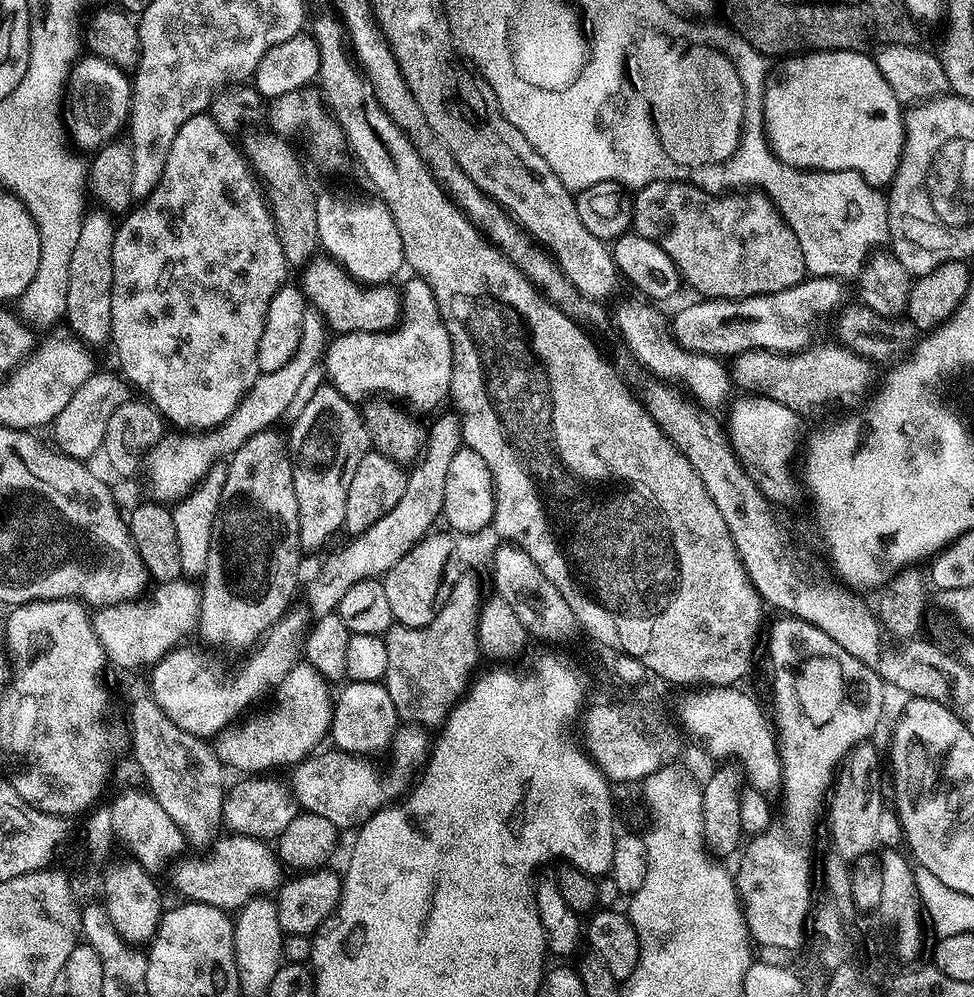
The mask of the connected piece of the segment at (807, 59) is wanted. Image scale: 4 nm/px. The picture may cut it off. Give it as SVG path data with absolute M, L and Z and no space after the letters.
M805 52L781 59L764 81L764 133L783 164L814 172L860 172L877 186L891 185L904 149L904 112L875 59L862 52Z

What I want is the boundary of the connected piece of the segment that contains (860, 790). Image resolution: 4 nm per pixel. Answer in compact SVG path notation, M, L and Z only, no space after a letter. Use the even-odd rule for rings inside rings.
M872 742L857 744L840 765L830 799L826 804L826 824L832 835L834 852L847 862L871 853L877 847L877 825L886 801L880 797L880 756Z

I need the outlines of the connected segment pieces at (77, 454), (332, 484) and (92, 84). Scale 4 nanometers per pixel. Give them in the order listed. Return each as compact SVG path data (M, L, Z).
M93 371L90 378L86 378L86 382L82 382L82 386L78 386L78 390L74 390L74 394L70 398L70 402L66 402L66 406L62 409L62 414L58 414L50 425L52 436L56 439L55 447L59 449L65 456L72 456L81 462L91 461L91 456L101 451L104 447L104 435L106 434L106 422L110 422L110 414L114 414L114 410L118 410L118 406L122 406L125 402L133 399L134 392L127 380L119 371L100 372Z
M322 386L316 391L289 432L292 433L287 433L286 443L292 458L292 481L298 500L300 547L312 554L336 531L339 533L343 529L346 494L350 491L358 462L362 462L370 450L370 441L361 409L331 386Z
M88 54L75 65L71 74L70 104L71 100L71 137L89 150L95 150L104 147L108 141L117 139L128 124L128 113L132 107L132 85L125 69Z

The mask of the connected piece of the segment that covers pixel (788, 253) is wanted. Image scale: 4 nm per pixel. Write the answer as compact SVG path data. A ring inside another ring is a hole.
M659 180L658 182L650 182L635 193L632 202L632 228L637 236L641 236L658 246L662 246L662 250L666 250L666 254L670 254L670 258L676 264L683 283L687 287L689 284L694 291L700 292L696 294L704 298L714 300L741 300L744 296L765 296L766 294L781 292L795 284L803 284L806 279L802 246L798 242L794 230L790 230L790 226L784 221L784 216L780 213L780 209L776 207L776 203L759 190L736 190L731 194L717 194L715 192L707 192L705 188L699 188L697 184L689 184L683 180Z

